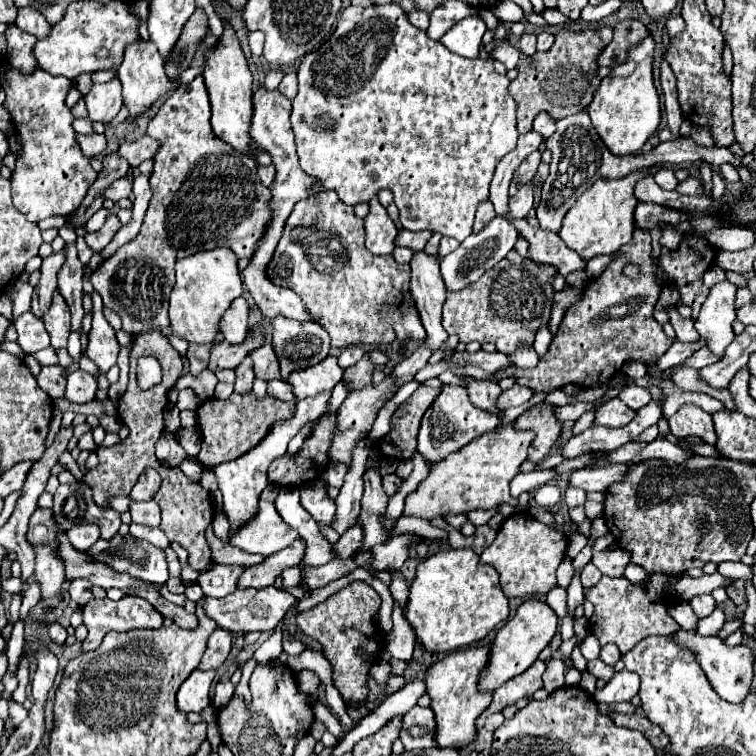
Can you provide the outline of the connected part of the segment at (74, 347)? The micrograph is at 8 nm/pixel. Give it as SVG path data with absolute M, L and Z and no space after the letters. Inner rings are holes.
M71 332L68 343L67 343L67 351L73 357L74 362L71 366L66 368L66 377L70 374L70 372L74 372L79 368L79 361L81 358L81 333Z

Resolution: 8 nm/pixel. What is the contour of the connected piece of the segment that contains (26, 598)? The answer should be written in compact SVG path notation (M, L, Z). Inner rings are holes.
M30 576L28 579L30 588L22 594L22 606L20 608L20 620L25 620L27 618L28 612L33 608L41 599L41 592L38 584L36 584L34 577Z

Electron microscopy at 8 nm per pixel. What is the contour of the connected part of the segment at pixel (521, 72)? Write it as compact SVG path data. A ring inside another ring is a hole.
M596 28L594 32L568 32L558 30L556 42L548 52L536 52L534 56L526 56L518 64L518 76L510 82L510 96L516 100L516 118L518 132L526 134L532 130L534 116L544 110L554 120L566 118L584 110L592 94L596 92L600 78L596 76L596 56L610 42L612 28Z

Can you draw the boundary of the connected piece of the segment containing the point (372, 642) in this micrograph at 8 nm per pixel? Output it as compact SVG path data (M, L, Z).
M358 580L330 596L326 602L314 606L312 610L298 614L298 628L308 634L310 638L318 640L324 646L324 656L330 660L334 668L334 684L340 690L344 702L362 702L368 696L366 676L370 662L374 658L360 658L356 652L362 648L368 654L372 654L378 648L384 648L384 642L380 638L380 632L376 630L376 624L372 622L374 612L380 608L380 596L378 592Z

